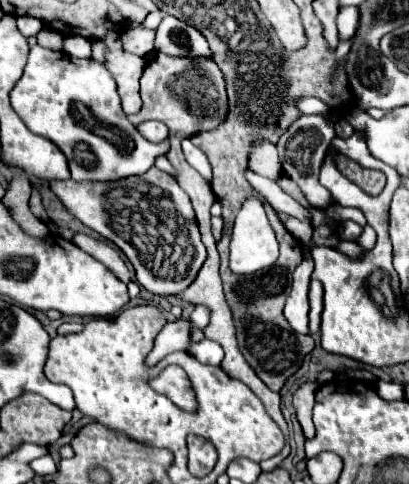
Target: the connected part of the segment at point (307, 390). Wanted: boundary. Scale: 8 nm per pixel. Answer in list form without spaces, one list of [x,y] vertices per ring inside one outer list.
[[[305,382],[293,392],[293,406],[295,406],[296,417],[307,440],[315,436],[315,426],[311,422],[311,408],[313,408],[317,388],[319,388],[317,382]]]

